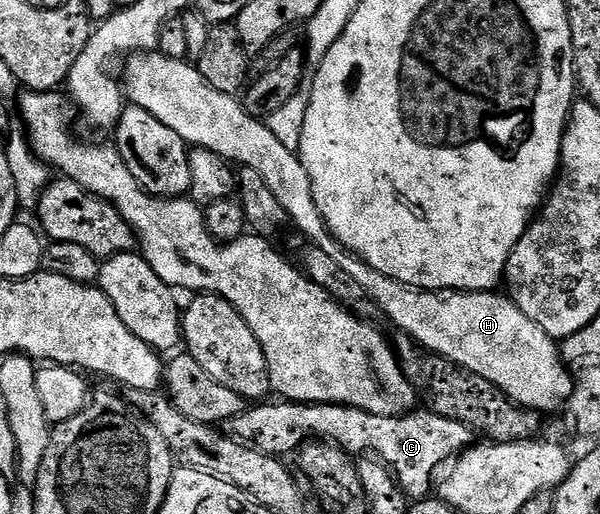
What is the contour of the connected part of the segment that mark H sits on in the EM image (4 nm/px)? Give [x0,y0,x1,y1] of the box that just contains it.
[124,51,575,415]

